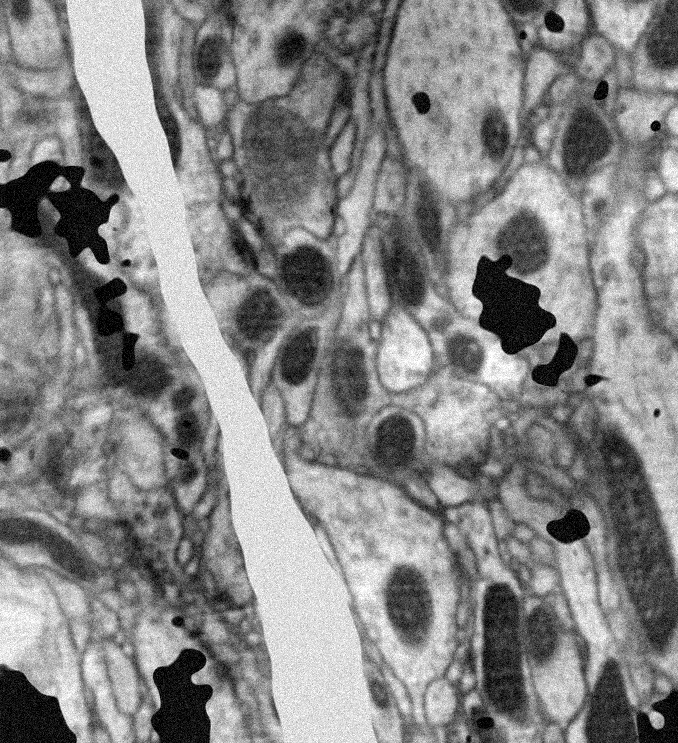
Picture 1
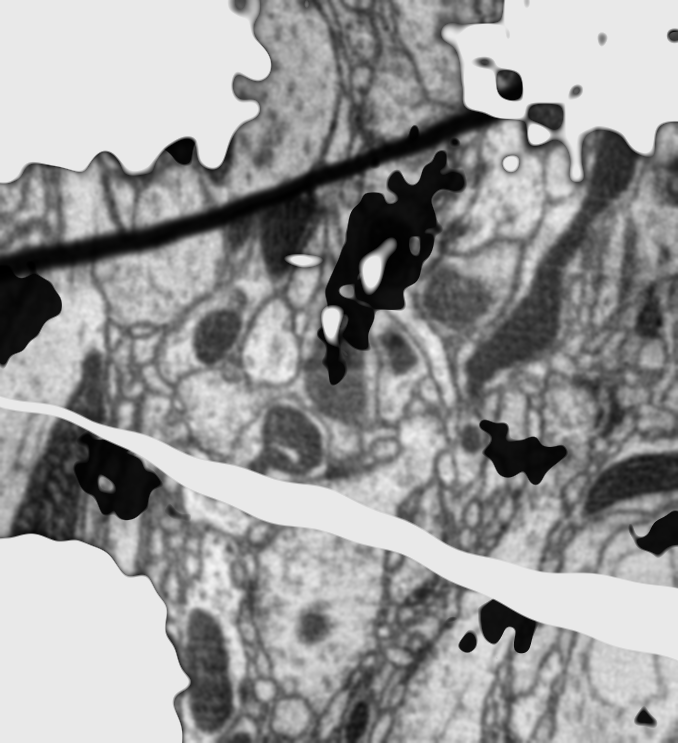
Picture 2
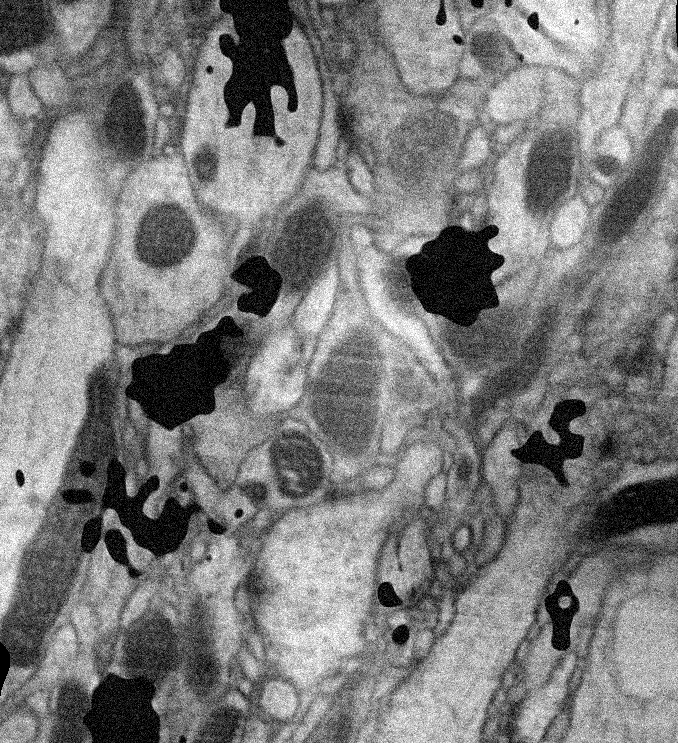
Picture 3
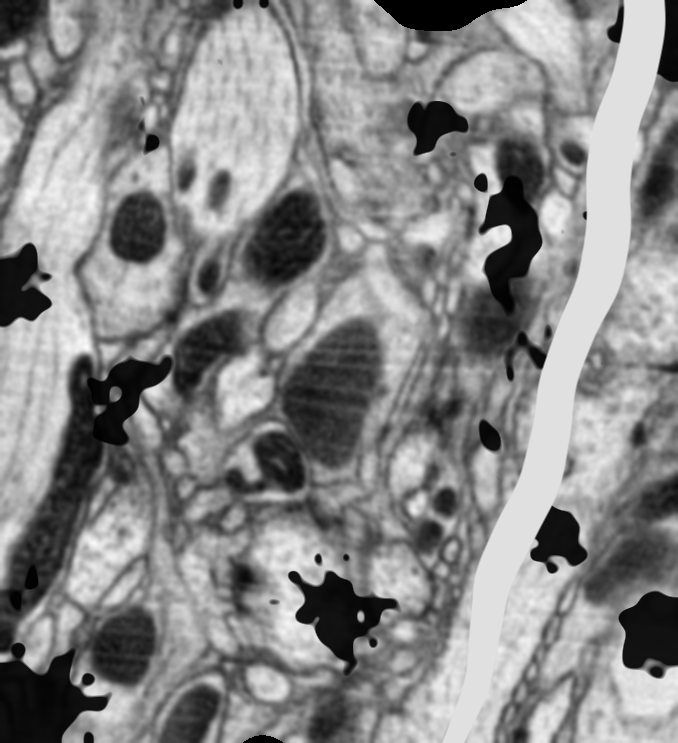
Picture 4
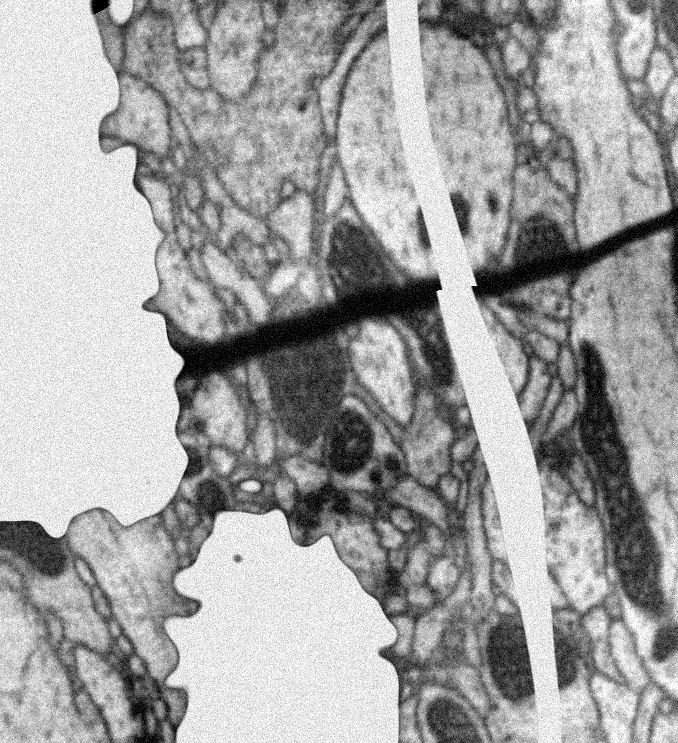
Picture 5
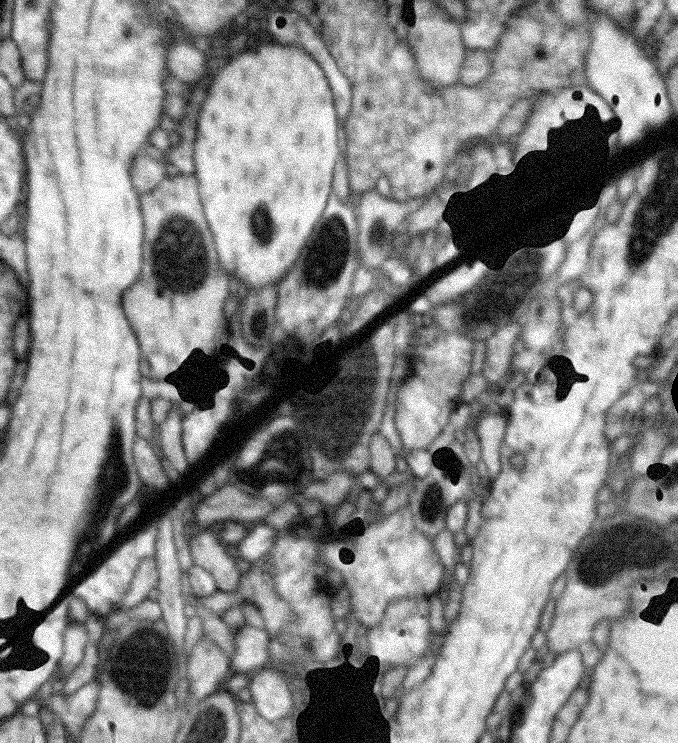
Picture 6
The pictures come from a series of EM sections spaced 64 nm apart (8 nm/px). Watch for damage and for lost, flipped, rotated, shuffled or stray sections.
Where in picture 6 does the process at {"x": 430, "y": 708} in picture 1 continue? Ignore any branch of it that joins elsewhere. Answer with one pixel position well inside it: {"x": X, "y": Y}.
{"x": 270, "y": 697}

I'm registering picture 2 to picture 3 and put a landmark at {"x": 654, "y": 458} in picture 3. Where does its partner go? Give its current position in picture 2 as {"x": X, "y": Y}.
{"x": 661, "y": 431}

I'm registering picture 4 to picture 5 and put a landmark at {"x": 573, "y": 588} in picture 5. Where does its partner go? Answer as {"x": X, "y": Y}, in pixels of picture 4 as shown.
{"x": 97, "y": 588}

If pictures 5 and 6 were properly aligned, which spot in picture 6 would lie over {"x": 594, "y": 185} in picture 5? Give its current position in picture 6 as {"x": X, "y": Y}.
{"x": 107, "y": 185}

